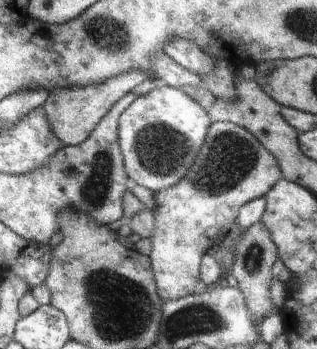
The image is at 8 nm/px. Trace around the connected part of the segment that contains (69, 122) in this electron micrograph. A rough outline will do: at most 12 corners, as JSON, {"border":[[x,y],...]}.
{"border":[[132,70],[96,88],[50,92],[52,133],[77,146],[146,74]]}

